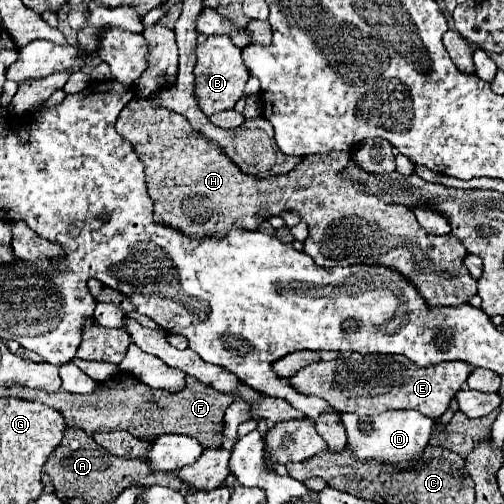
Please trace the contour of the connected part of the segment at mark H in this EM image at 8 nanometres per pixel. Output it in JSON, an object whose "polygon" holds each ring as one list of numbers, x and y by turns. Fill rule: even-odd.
{"polygon":[[131,99,123,107,115,129,131,141,137,157,145,165,147,193,155,203,155,223,173,227,195,239,223,239,231,229,255,231,261,221,281,217,283,211,295,211,309,230,303,252,319,267,359,263,389,267,413,283,425,303,433,307,467,303,477,293,477,281,463,265,465,249,459,239,423,233,413,211,379,201,339,177,351,159,349,153,309,155,287,175,259,179,241,173,211,141,195,133,183,115,153,107,149,99]]}

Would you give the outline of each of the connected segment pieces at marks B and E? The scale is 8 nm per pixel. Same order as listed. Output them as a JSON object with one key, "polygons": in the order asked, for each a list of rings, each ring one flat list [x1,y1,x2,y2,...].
{"polygons":[[[199,35,197,37,197,65,195,65,195,95,201,111,213,115,219,111,233,109,237,99,243,95,249,73,241,61,241,49,233,45,229,35]],[[341,353,333,361,311,363,287,381,301,395,315,395,327,401,333,409,355,415,377,415,389,409,417,409,419,413,437,419,441,417,453,395,463,387,471,367,465,361,439,363,431,367,417,367,405,355,379,353]]]}

